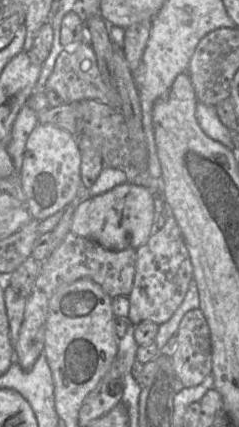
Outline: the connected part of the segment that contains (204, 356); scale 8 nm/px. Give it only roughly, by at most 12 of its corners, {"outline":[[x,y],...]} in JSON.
{"outline":[[200,309],[183,316],[171,356],[195,387],[212,374],[210,330]]}

